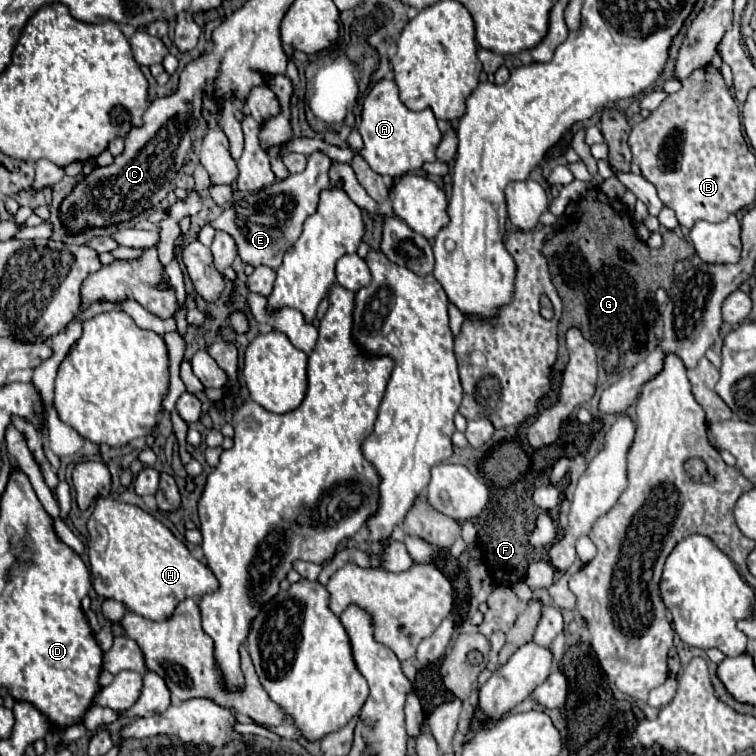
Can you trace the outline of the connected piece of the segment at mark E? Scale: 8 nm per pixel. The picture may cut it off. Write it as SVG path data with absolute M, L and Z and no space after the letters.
M321 152L311 154L307 168L303 172L289 174L285 180L277 180L271 186L255 194L247 194L245 198L233 202L229 208L221 212L221 216L213 222L213 226L219 226L219 230L235 238L237 252L245 264L251 264L251 266L265 264L271 268L279 268L283 254L299 238L305 218L315 214L319 192L331 186L329 176L327 176L329 166L331 166L331 160L325 154Z

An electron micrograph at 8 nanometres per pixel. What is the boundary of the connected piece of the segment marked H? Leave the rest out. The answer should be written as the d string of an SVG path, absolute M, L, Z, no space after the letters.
M99 498L99 500L95 502L95 510L93 510L93 514L91 514L89 522L87 522L87 528L89 528L89 564L91 564L91 580L93 580L95 592L97 592L101 598L113 598L113 600L123 602L123 604L127 606L127 610L131 610L131 612L135 612L135 614L139 614L139 616L145 616L145 618L149 618L149 620L167 620L167 618L173 616L175 606L177 606L179 602L183 602L185 598L201 598L203 594L213 594L213 592L219 588L219 582L215 582L215 576L211 574L211 570L207 570L207 564L195 560L195 558L191 556L191 552L187 550L187 546L185 546L181 540L177 540L177 538L173 536L173 532L171 532L165 524L161 524L157 518L153 518L153 516L147 514L145 510L141 510L139 506L123 504L123 502L111 500L111 498Z

